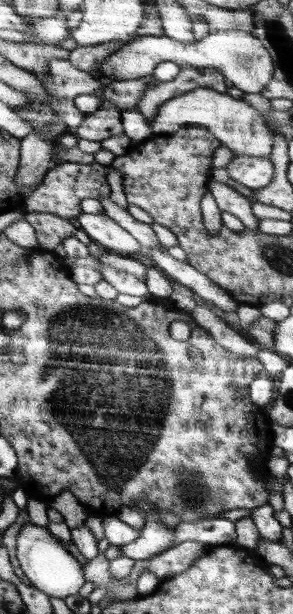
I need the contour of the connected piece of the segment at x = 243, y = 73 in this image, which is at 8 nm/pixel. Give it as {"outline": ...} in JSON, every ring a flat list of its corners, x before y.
{"outline":[[236,29,210,31,208,36,190,44,172,40,165,34,134,38,104,58,96,70,112,81,130,80,153,74,155,68,166,61,177,62,183,67,216,68,225,76,229,85,252,94,264,90,273,77,274,68,272,57,261,40,252,33]]}

